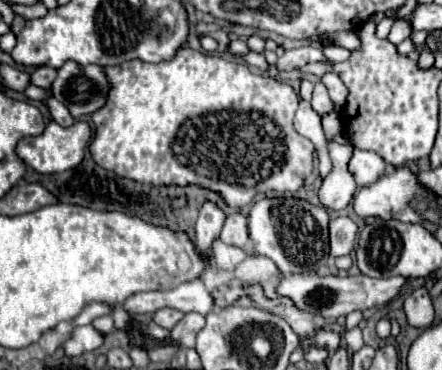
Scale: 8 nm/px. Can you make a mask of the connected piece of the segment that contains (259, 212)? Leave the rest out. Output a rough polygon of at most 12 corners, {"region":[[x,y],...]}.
{"region":[[300,198],[252,204],[256,252],[284,274],[328,262],[328,212]]}

